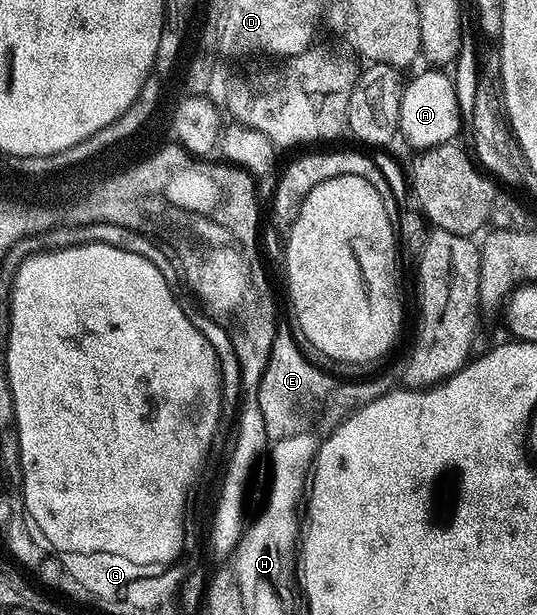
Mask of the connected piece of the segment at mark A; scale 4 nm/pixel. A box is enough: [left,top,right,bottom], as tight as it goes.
[399,69,463,149]

